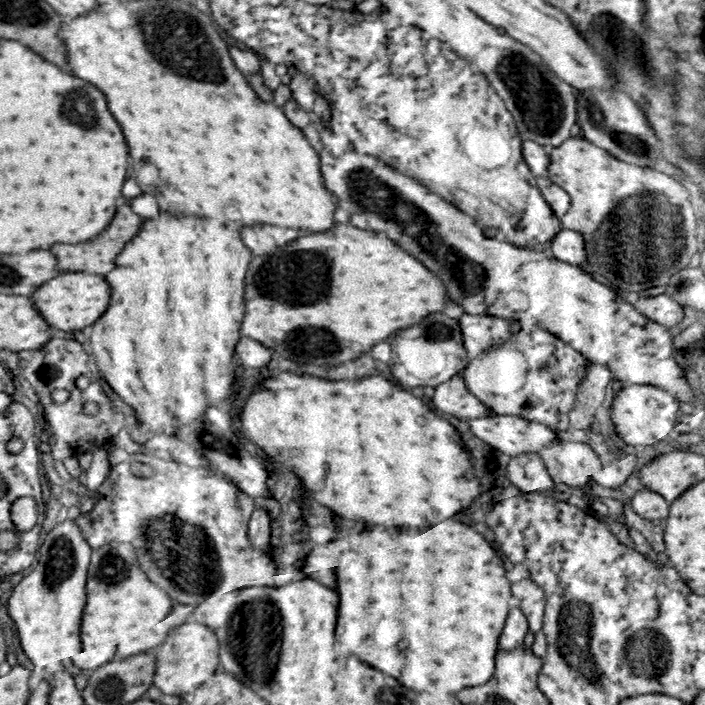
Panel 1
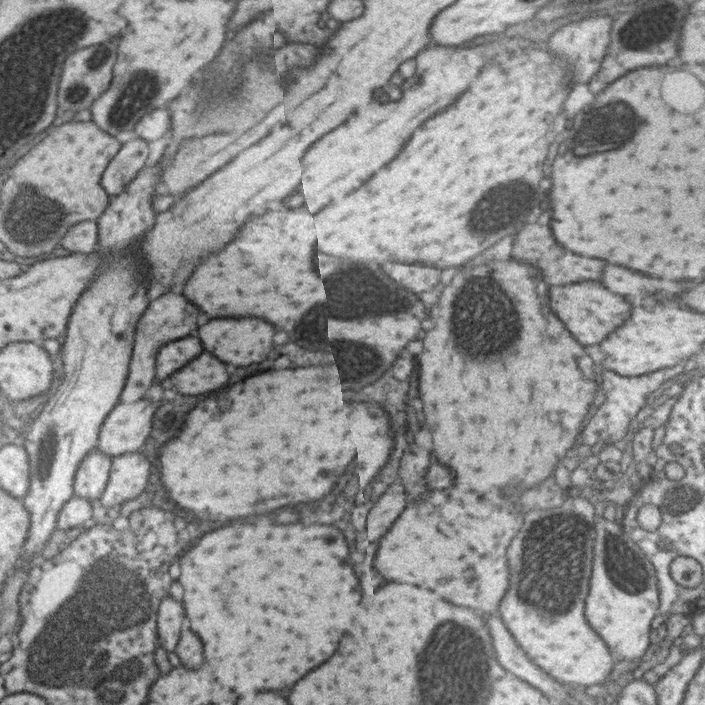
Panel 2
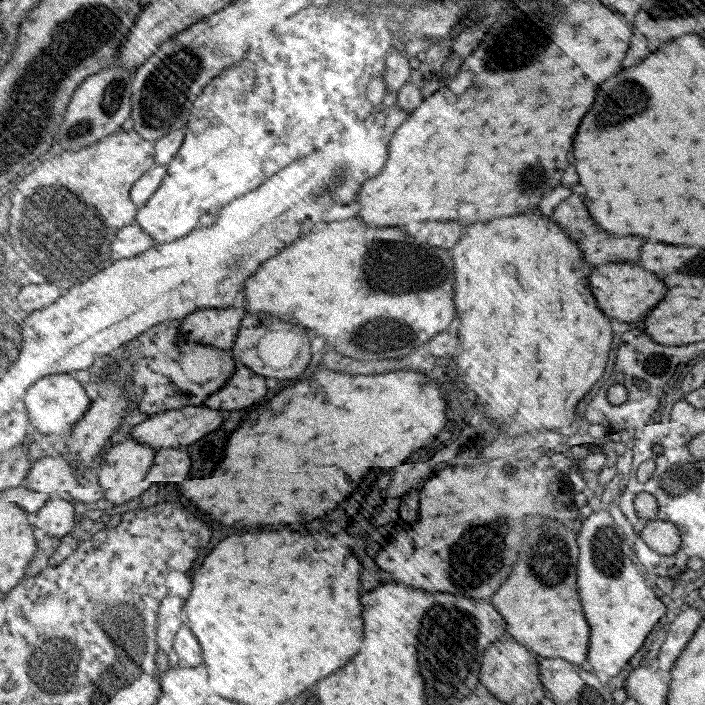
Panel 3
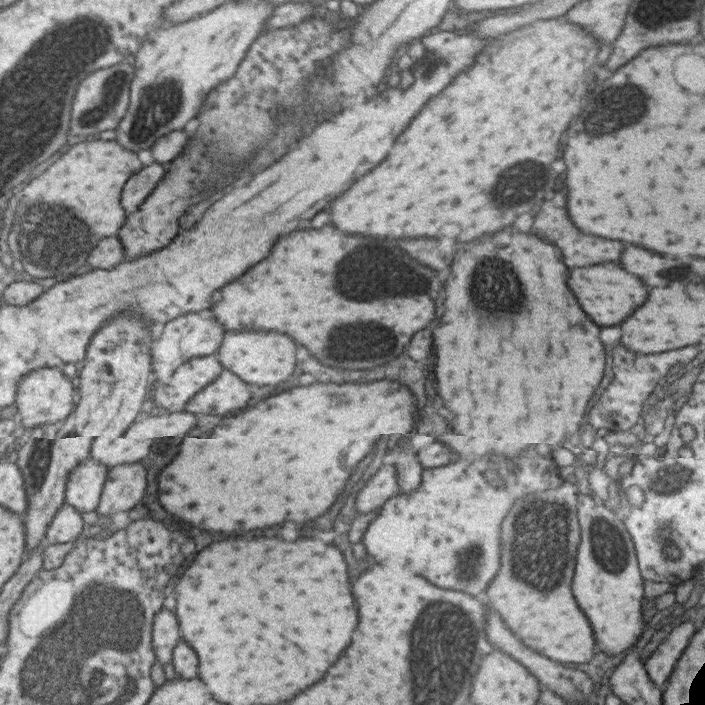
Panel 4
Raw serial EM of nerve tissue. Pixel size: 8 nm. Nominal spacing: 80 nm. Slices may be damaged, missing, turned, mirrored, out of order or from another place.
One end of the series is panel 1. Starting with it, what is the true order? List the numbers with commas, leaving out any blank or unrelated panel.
1, 3, 4, 2

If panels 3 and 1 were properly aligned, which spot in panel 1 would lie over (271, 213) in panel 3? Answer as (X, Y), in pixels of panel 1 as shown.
(433, 222)

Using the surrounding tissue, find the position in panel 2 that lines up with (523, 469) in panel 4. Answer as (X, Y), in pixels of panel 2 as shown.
(539, 490)

